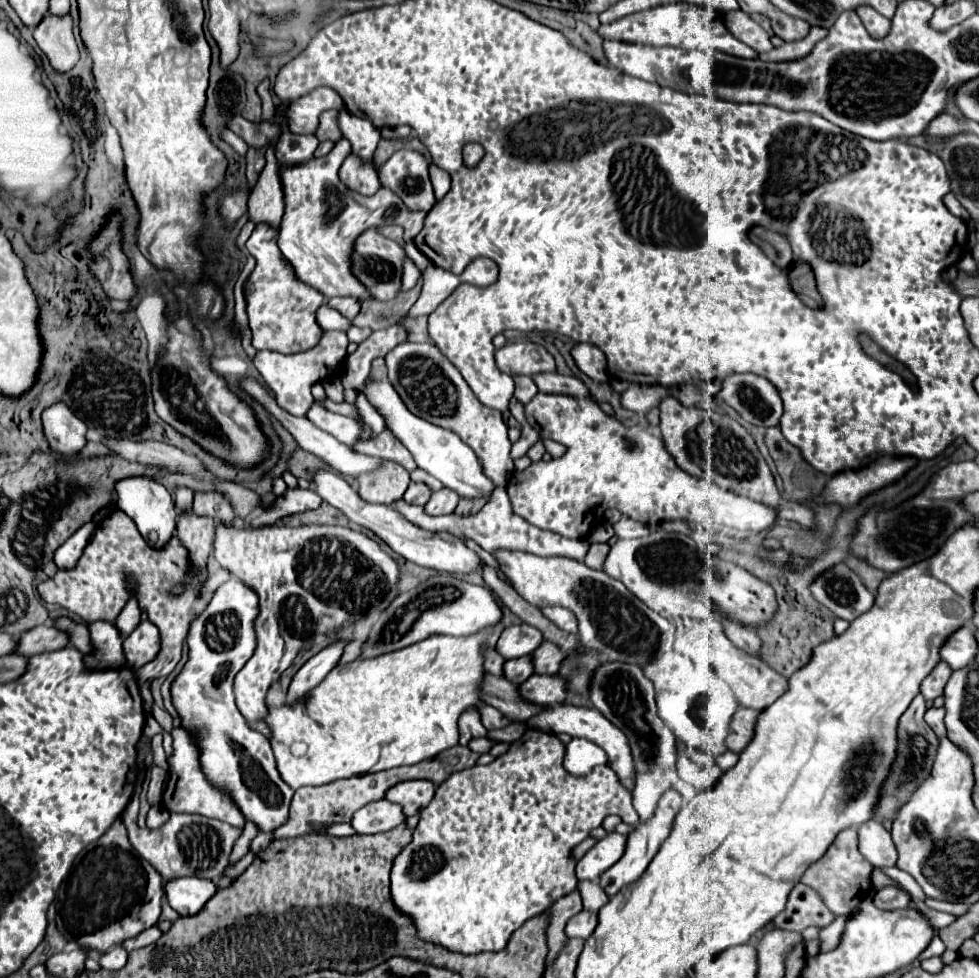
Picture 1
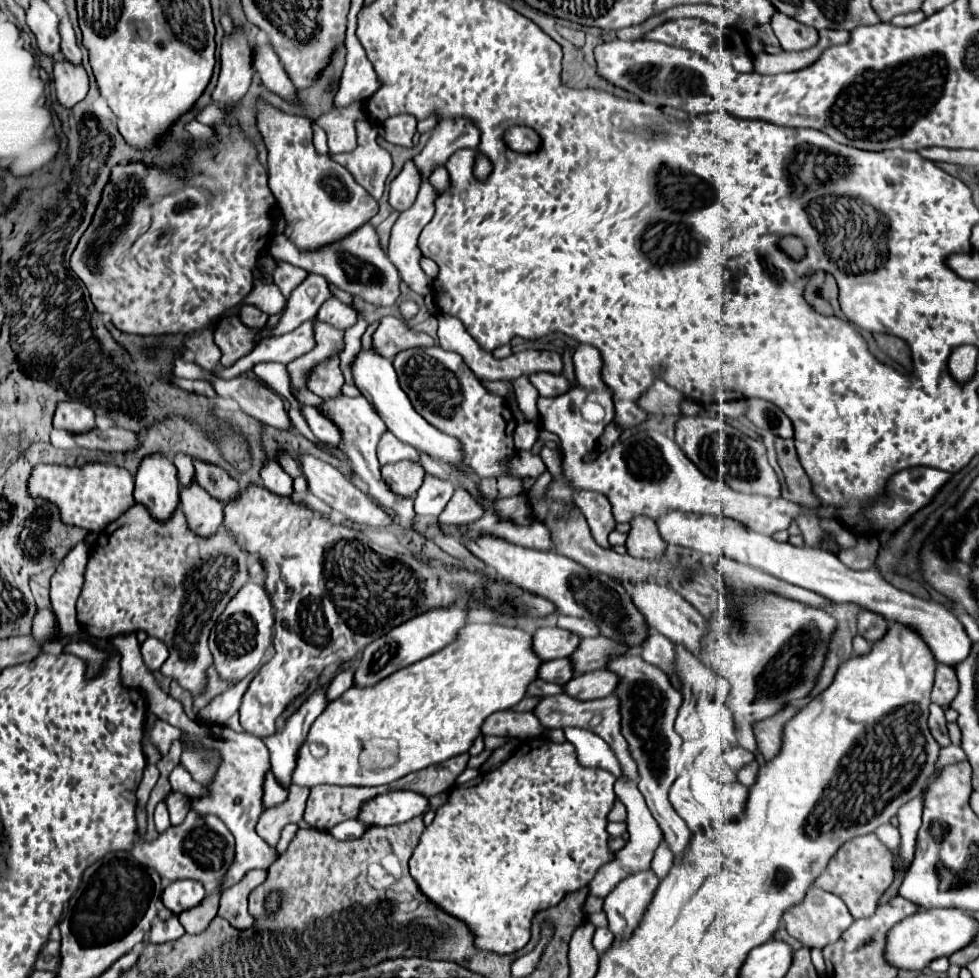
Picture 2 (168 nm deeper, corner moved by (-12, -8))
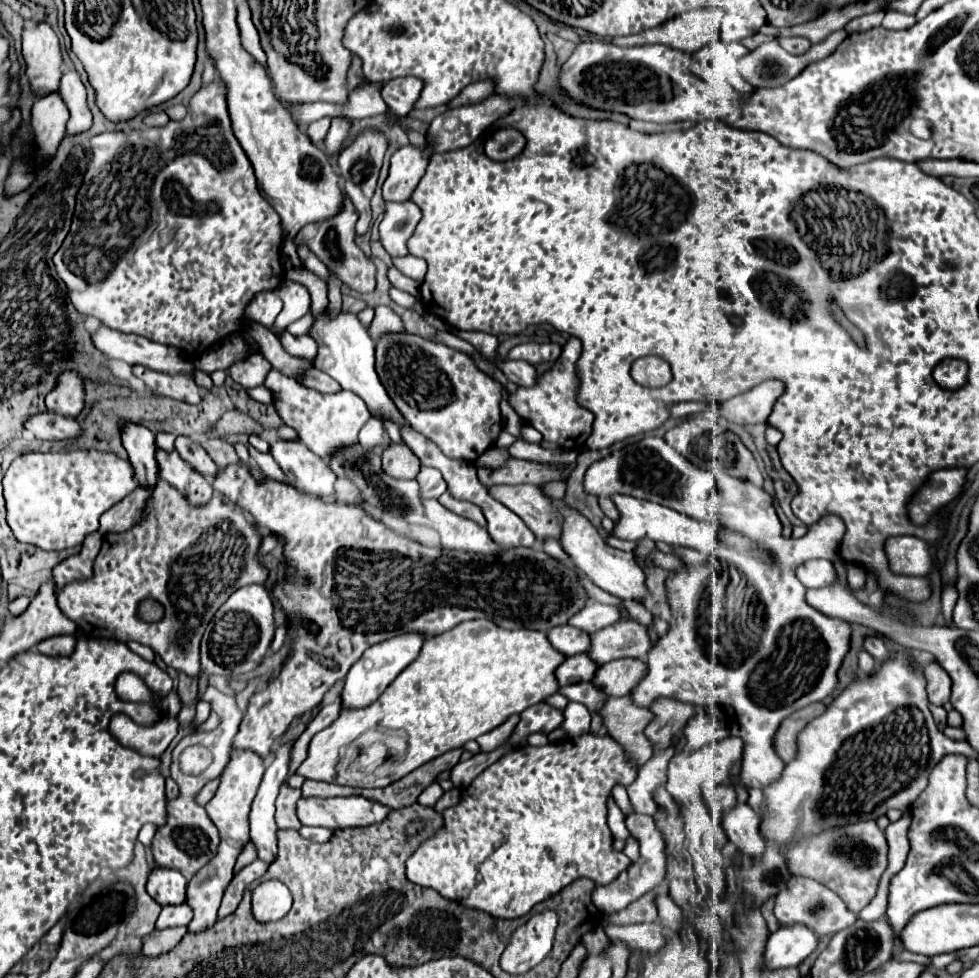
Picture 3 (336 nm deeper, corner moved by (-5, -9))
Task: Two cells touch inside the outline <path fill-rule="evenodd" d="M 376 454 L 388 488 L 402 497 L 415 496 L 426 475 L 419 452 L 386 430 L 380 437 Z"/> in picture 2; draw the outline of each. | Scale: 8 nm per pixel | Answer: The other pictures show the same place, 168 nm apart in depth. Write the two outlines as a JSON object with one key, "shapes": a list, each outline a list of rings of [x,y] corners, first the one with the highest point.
{"shapes":[[[[384,431],[376,449],[377,460],[381,466],[401,460],[420,462],[419,452],[411,445],[397,439],[391,431]]],[[[401,460],[383,465],[381,475],[392,492],[412,498],[420,489],[426,472],[420,462]]]]}

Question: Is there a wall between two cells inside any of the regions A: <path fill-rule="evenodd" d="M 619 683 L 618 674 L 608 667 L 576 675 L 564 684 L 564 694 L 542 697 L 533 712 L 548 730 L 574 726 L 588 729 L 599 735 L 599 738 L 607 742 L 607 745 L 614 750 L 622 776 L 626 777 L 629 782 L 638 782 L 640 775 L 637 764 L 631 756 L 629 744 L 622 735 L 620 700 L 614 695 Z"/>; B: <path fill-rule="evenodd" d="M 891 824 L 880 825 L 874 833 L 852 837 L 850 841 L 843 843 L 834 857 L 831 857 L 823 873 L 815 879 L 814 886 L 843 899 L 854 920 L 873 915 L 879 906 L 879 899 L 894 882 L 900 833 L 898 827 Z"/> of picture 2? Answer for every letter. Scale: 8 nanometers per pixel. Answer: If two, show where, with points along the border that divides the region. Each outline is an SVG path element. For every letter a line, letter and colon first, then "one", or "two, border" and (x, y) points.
A: two, border (564, 694), (566, 693), (581, 700), (600, 698), (611, 693), (613, 694)
B: two, border (874, 832), (884, 845), (894, 857)

